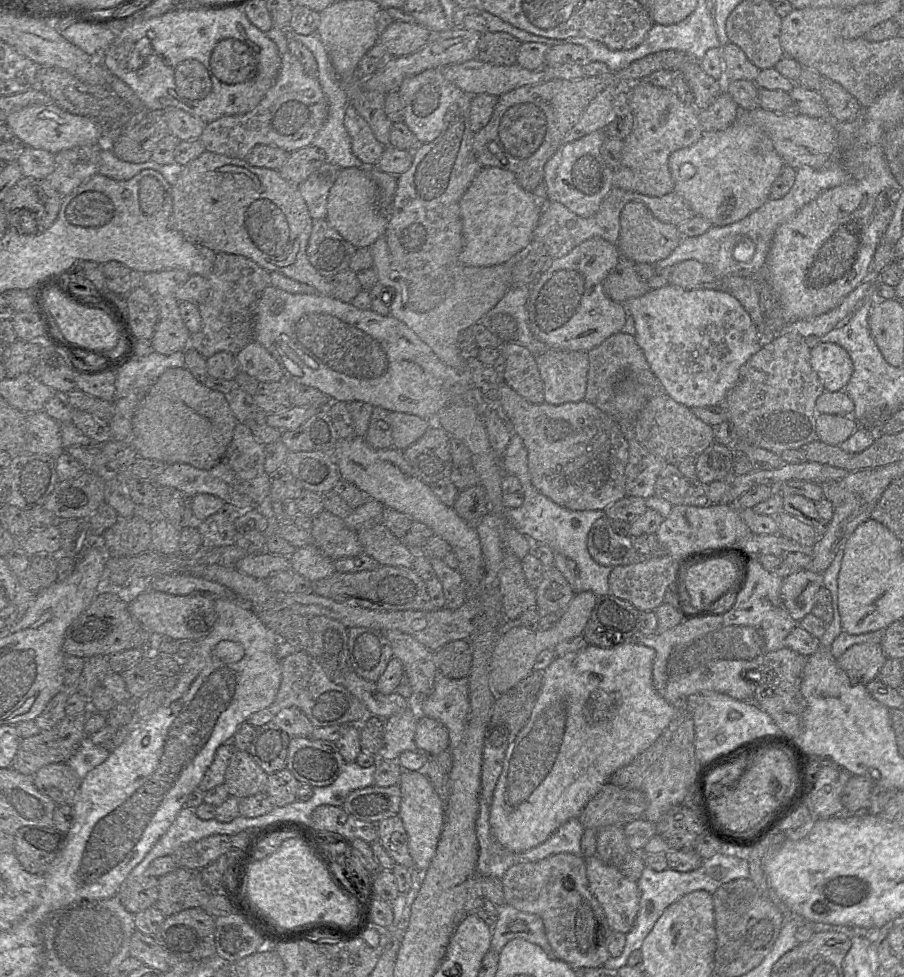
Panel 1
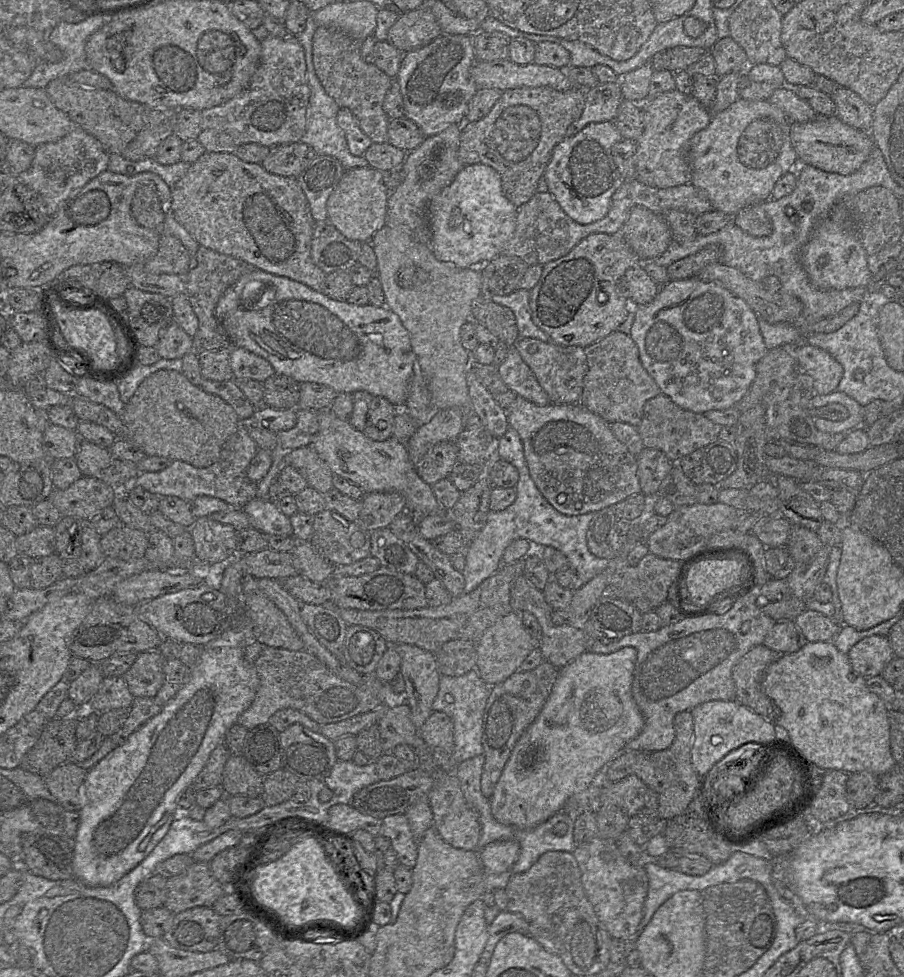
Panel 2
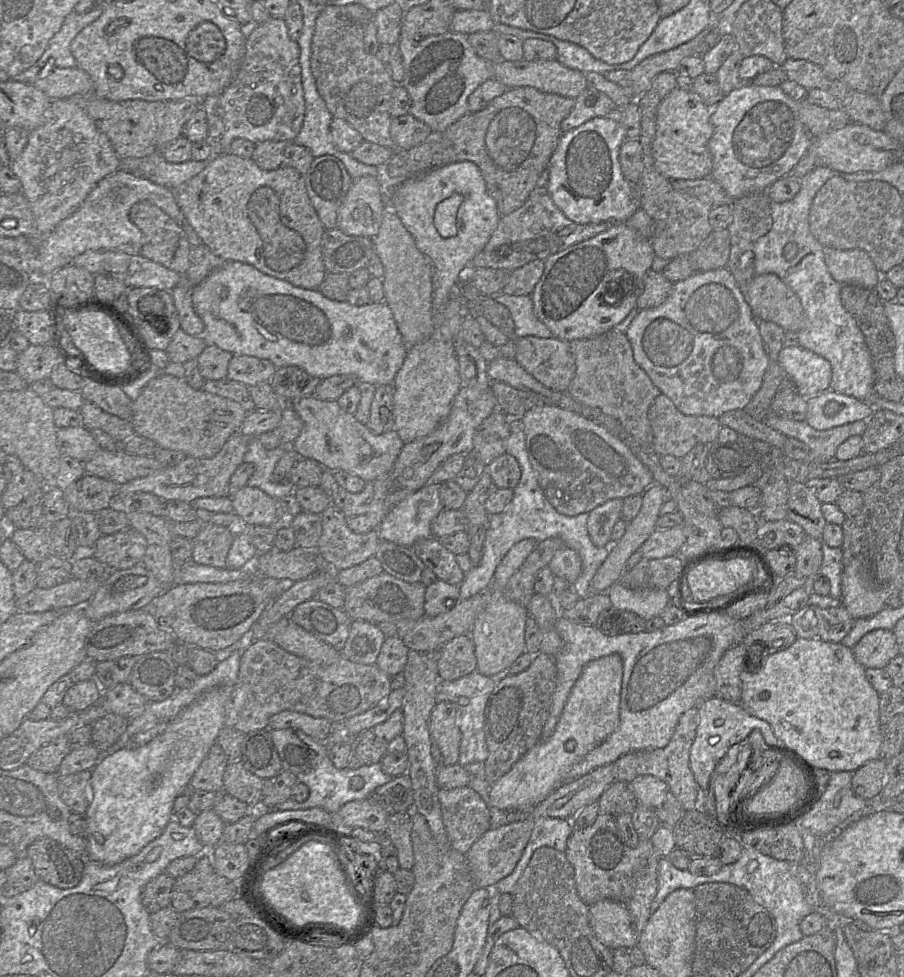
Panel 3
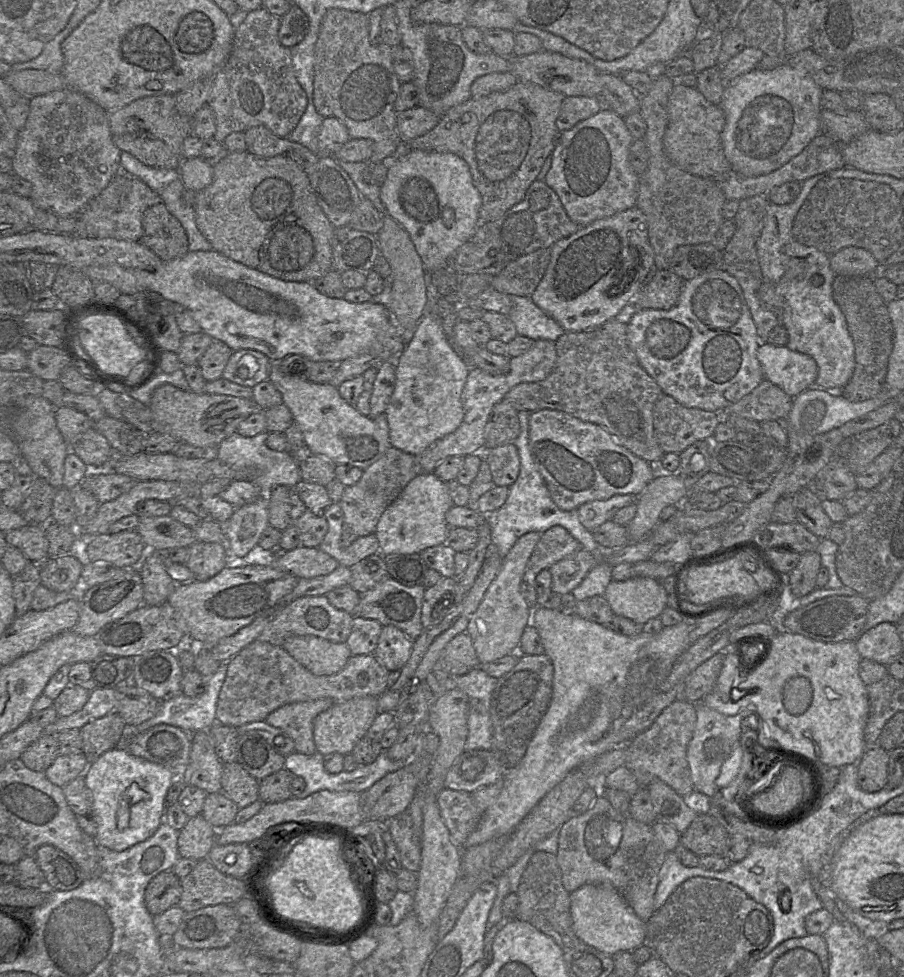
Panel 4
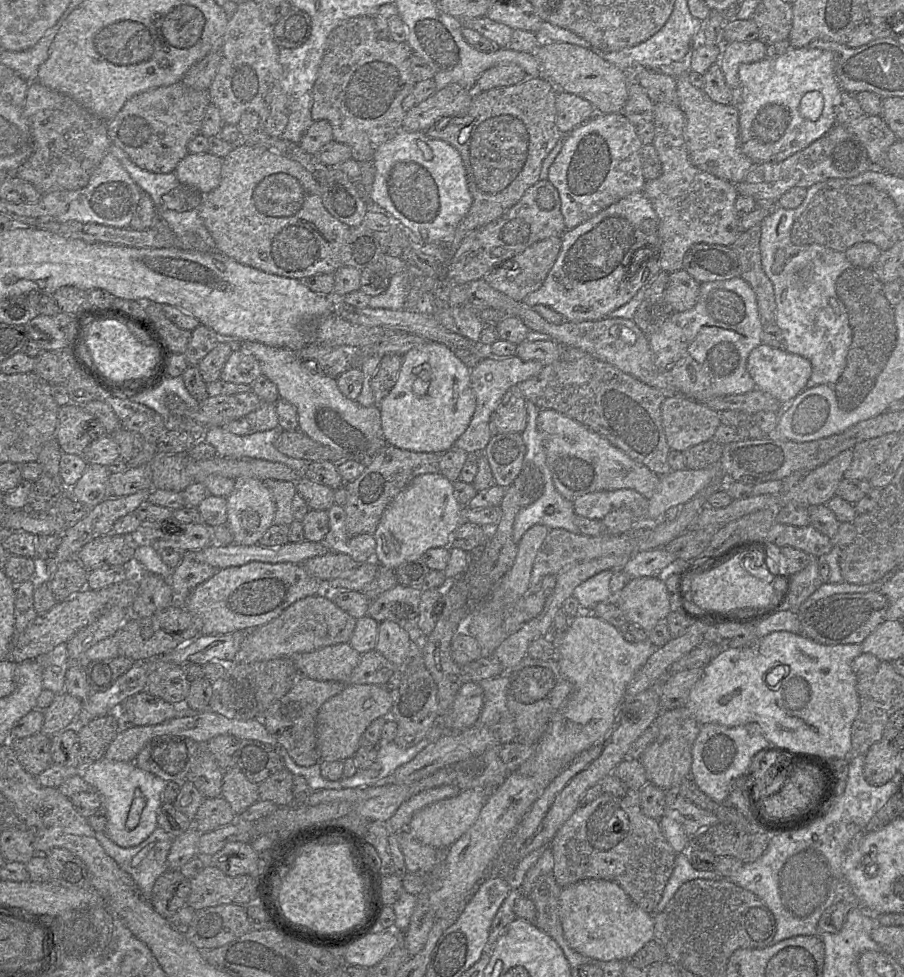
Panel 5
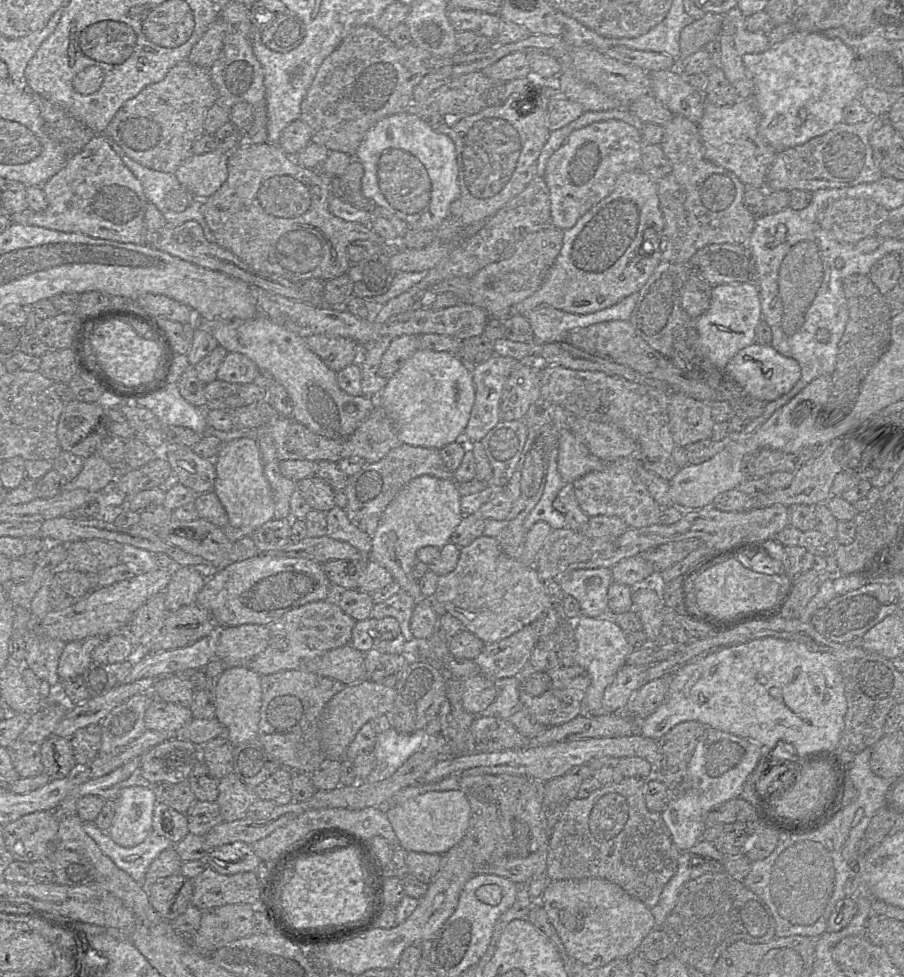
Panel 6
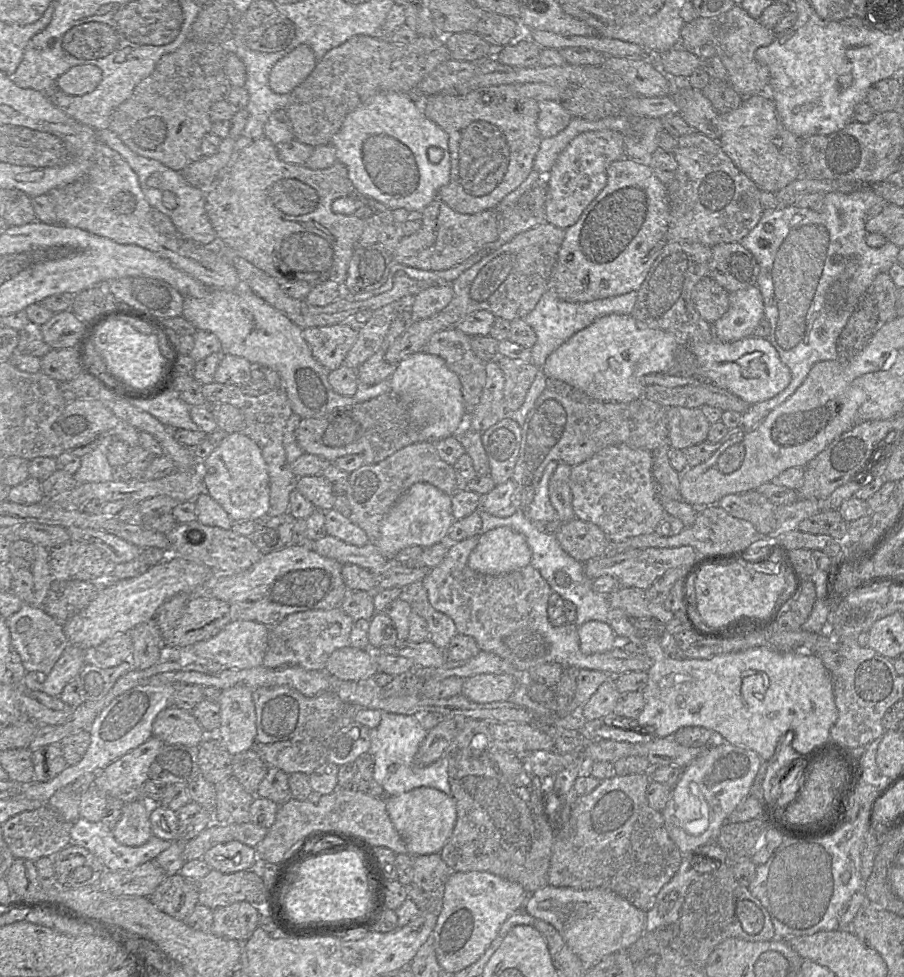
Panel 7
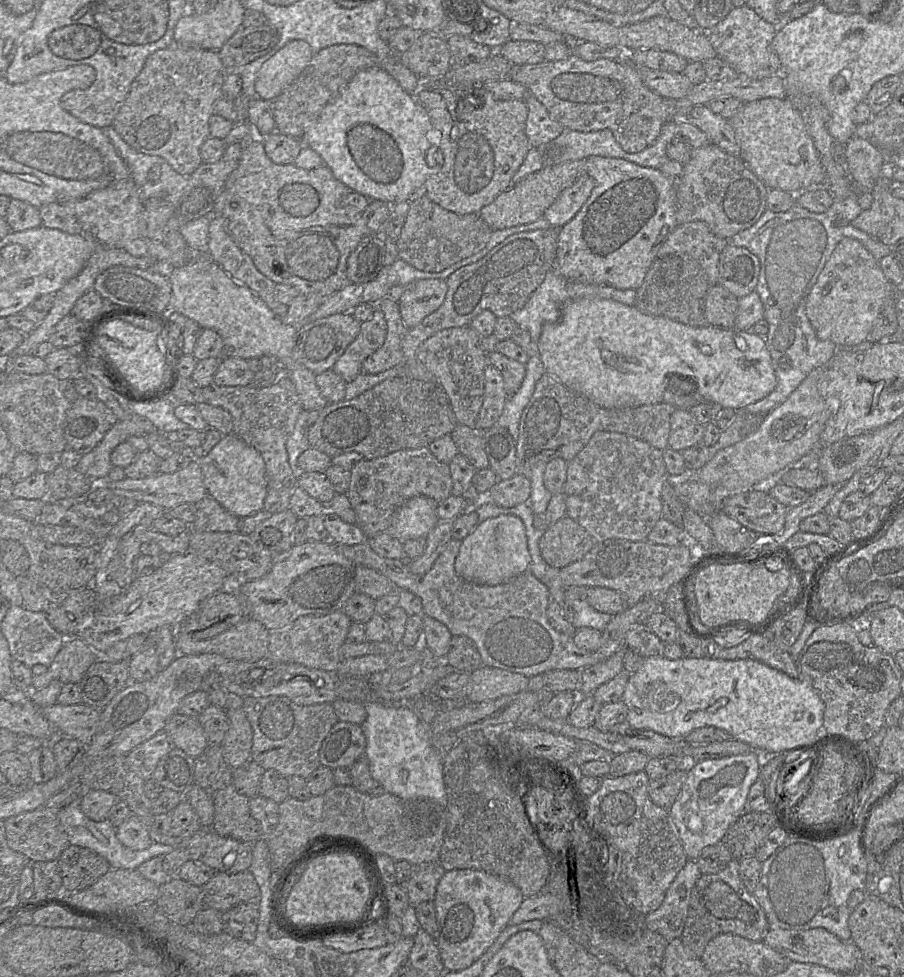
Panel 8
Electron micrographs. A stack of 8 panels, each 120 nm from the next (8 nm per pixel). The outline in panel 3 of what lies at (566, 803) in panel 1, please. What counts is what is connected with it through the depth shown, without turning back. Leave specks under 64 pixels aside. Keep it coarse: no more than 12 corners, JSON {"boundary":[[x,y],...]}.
{"boundary":[[623,662],[586,664],[554,733],[489,790],[531,811],[619,725]]}

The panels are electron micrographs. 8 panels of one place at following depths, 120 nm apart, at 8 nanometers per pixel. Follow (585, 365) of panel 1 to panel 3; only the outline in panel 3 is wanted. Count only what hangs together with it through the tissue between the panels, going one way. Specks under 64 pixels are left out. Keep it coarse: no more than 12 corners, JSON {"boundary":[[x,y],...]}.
{"boundary":[[516,339],[515,360],[553,391],[576,371],[570,342]]}

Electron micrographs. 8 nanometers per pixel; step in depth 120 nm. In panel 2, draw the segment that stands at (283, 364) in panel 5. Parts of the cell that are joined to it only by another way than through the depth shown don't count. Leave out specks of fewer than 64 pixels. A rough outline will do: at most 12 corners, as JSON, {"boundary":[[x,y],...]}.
{"boundary":[[317,411],[311,446],[333,474],[398,492],[416,518],[440,513],[407,446]]}

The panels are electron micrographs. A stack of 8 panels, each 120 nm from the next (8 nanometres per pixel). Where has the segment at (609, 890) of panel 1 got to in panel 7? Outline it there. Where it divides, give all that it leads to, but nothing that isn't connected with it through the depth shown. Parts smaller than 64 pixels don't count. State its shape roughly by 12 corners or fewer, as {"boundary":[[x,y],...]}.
{"boundary":[[649,773],[564,798],[549,885],[644,912],[683,854]]}

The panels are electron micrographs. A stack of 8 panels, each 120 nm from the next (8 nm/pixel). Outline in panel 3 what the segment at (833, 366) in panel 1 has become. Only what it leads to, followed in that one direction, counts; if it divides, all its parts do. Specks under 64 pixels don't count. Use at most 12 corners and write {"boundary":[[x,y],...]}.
{"boundary":[[800,346],[778,362],[801,396],[830,389],[832,367]]}

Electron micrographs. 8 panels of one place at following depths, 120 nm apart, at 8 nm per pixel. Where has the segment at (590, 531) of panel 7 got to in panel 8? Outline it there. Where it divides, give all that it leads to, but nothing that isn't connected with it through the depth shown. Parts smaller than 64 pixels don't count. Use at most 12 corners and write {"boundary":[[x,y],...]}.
{"boundary":[[568,515],[539,539],[541,557],[559,569],[596,544]]}

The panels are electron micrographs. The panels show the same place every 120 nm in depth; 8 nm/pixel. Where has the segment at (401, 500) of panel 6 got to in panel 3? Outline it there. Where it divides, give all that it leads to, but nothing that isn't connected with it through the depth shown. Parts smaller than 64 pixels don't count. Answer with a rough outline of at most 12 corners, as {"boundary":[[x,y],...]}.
{"boundary":[[428,483],[388,511],[380,540],[412,547],[432,537],[444,506]]}

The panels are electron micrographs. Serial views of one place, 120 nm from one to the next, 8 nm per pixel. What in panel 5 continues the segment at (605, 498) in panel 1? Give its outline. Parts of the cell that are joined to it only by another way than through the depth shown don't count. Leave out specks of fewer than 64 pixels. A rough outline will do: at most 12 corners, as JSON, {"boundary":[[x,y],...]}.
{"boundary":[[541,409],[554,485],[574,501],[659,475],[578,421]]}

